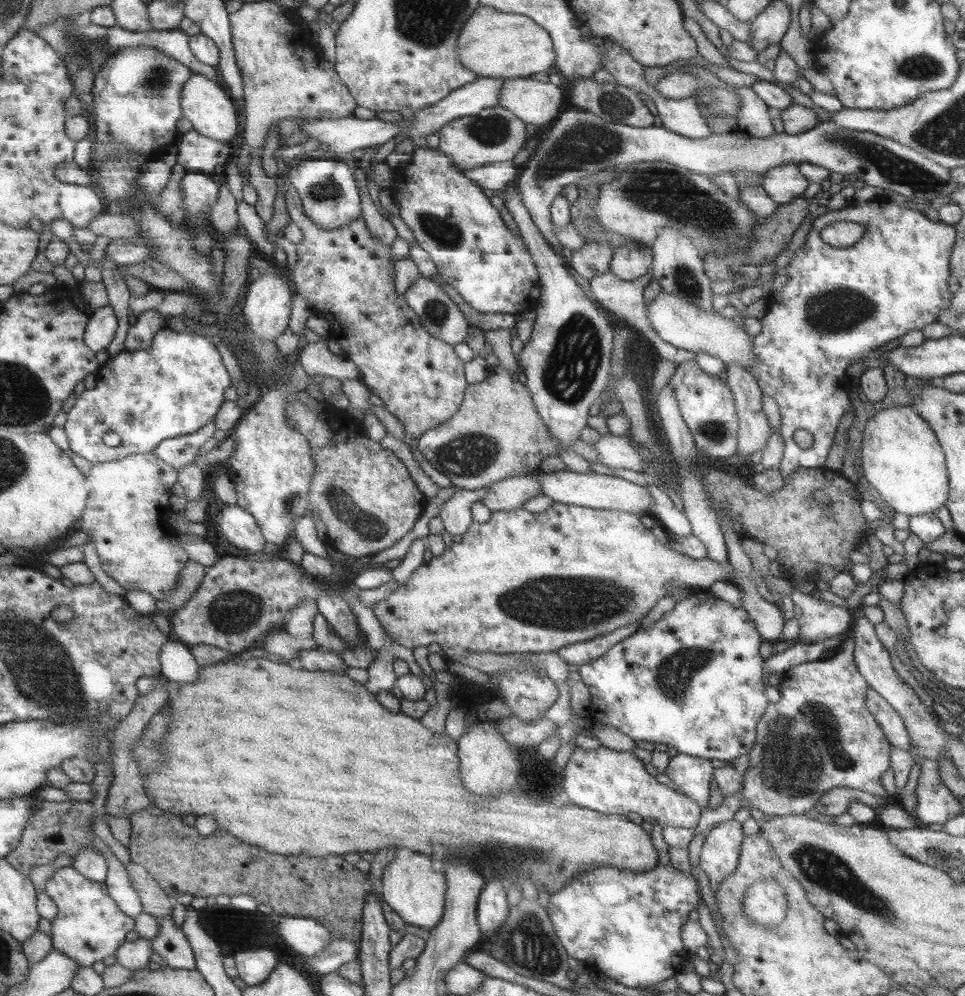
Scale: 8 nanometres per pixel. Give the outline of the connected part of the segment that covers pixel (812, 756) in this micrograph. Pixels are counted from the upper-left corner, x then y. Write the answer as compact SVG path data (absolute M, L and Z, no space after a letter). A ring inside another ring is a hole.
M845 635L845 639L837 648L835 648L834 651L832 651L832 656L829 658L817 659L813 662L802 662L801 664L796 664L795 666L785 670L785 672L782 674L781 683L777 686L780 695L779 701L773 702L773 704L769 703L767 705L767 709L765 709L765 713L763 713L763 717L761 717L759 722L757 722L756 738L751 751L748 753L749 764L743 777L742 787L735 794L723 799L723 802L715 809L707 809L707 811L702 811L697 825L693 830L693 836L698 834L705 838L713 827L715 827L715 825L721 822L728 822L729 820L732 820L734 817L734 812L741 807L741 803L739 803L739 801L742 798L745 798L745 800L747 800L752 807L755 807L757 810L760 810L766 815L801 815L802 812L806 812L806 810L813 810L815 803L819 800L819 797L824 792L827 792L833 788L851 788L882 797L887 796L883 790L883 787L881 787L881 774L885 773L885 771L889 769L889 754L891 751L891 746L889 745L887 738L885 738L883 735L881 728L879 728L877 720L875 720L875 718L869 714L869 710L865 708L865 691L867 691L868 685L865 683L863 675L858 672L857 667L855 666L853 653L854 640L850 636Z

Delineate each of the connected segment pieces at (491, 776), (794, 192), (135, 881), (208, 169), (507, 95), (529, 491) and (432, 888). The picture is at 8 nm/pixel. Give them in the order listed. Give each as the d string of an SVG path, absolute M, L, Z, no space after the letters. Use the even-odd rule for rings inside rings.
M475 719L473 724L458 738L456 744L461 780L471 794L491 796L491 794L507 792L513 786L517 786L515 780L517 780L519 760L523 753L520 748L516 749L507 744L503 735L495 730L492 721Z
M798 162L777 164L764 172L760 186L778 205L804 194L808 180L799 172Z
M132 861L126 863L124 869L127 869L130 885L135 889L143 911L156 919L171 914L175 897L163 892L151 874Z
M193 129L182 133L175 147L178 165L209 176L215 166L224 166L236 153L233 144L211 140Z
M543 77L507 78L498 91L499 106L513 113L521 122L536 127L550 125L565 106L563 86L552 84Z
M533 475L507 476L491 484L480 500L490 511L508 511L521 508L527 500L541 495L539 479Z
M395 852L392 861L384 868L381 880L382 899L404 923L430 931L440 922L444 911L446 880L442 873L433 871L429 856L411 854L402 858Z

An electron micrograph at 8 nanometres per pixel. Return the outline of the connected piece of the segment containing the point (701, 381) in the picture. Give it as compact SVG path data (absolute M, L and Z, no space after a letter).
M694 360L676 365L666 386L672 390L680 415L699 452L711 458L729 458L736 454L738 418L732 392L719 377L703 372Z

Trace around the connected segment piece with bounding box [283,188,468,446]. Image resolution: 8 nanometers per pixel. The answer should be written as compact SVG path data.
M285 188L285 194L283 193L285 204L287 204L287 212L293 220L293 224L297 225L297 228L301 230L303 234L303 241L296 246L297 260L295 261L294 266L289 266L285 268L289 274L291 280L291 285L295 293L299 294L306 304L312 309L313 313L317 316L324 318L328 325L329 336L327 338L335 340L339 344L341 349L342 356L351 362L355 363L358 371L360 372L360 380L365 386L368 386L368 390L372 391L379 400L381 400L381 406L385 407L387 412L396 416L404 426L404 435L401 440L405 444L411 446L416 446L416 440L430 428L445 422L448 418L451 418L452 414L455 414L455 411L459 408L461 404L465 389L467 388L467 383L464 377L464 363L456 356L451 345L443 341L439 341L437 338L433 338L421 325L416 314L407 306L407 303L404 301L404 297L395 294L395 286L393 280L393 269L394 266L389 263L391 260L390 248L391 246L383 245L377 239L371 237L369 234L365 222L362 216L359 216L359 219L351 221L349 225L341 226L341 229L333 230L323 230L315 223L311 222L305 214L300 204L300 198L297 198L297 192L291 192L291 188Z

